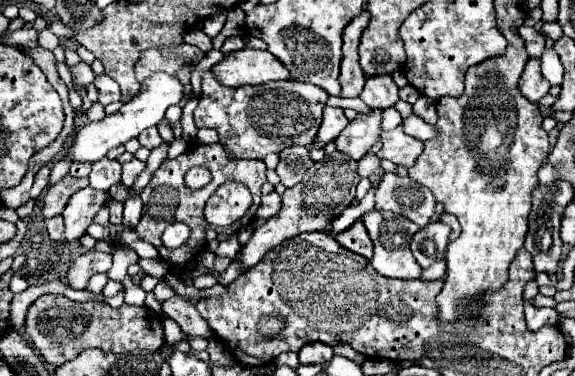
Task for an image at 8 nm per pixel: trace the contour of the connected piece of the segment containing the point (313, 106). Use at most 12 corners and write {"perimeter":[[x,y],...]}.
{"perimeter":[[203,76],[197,128],[233,158],[311,146],[329,94]]}

